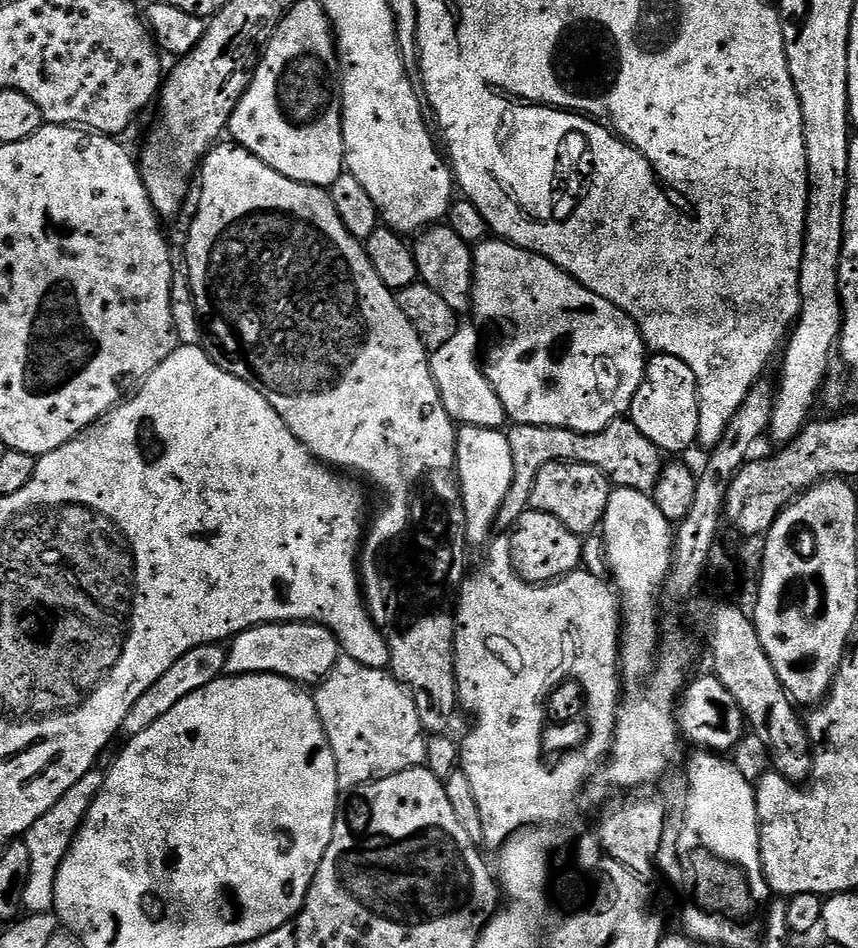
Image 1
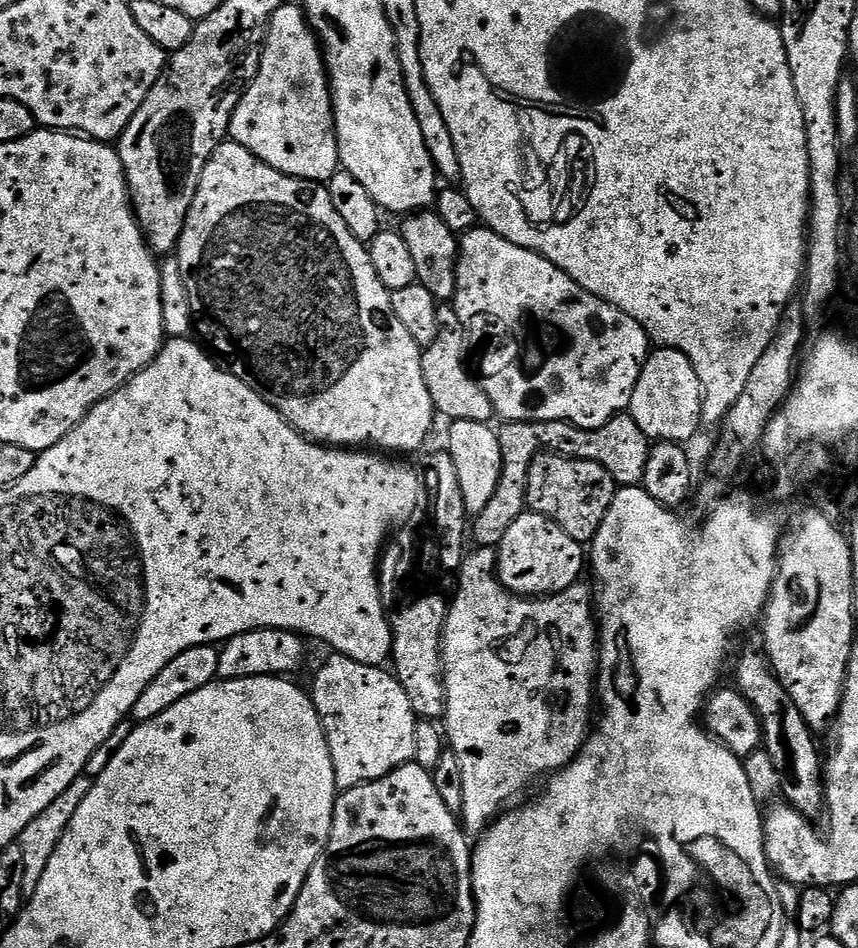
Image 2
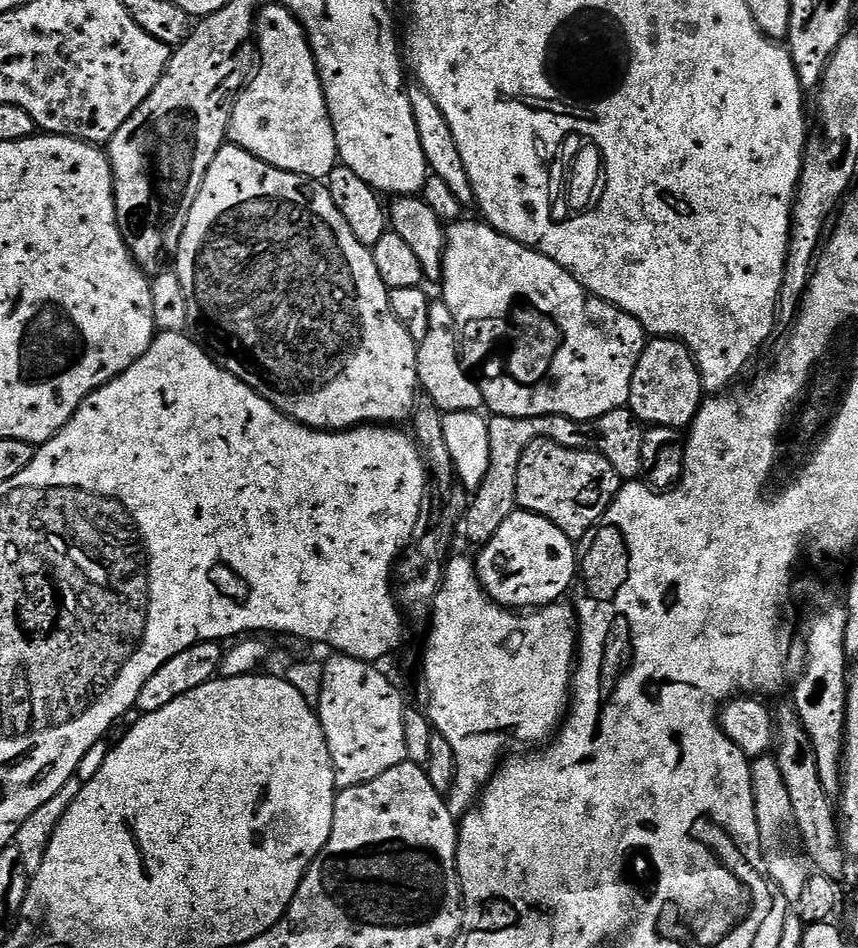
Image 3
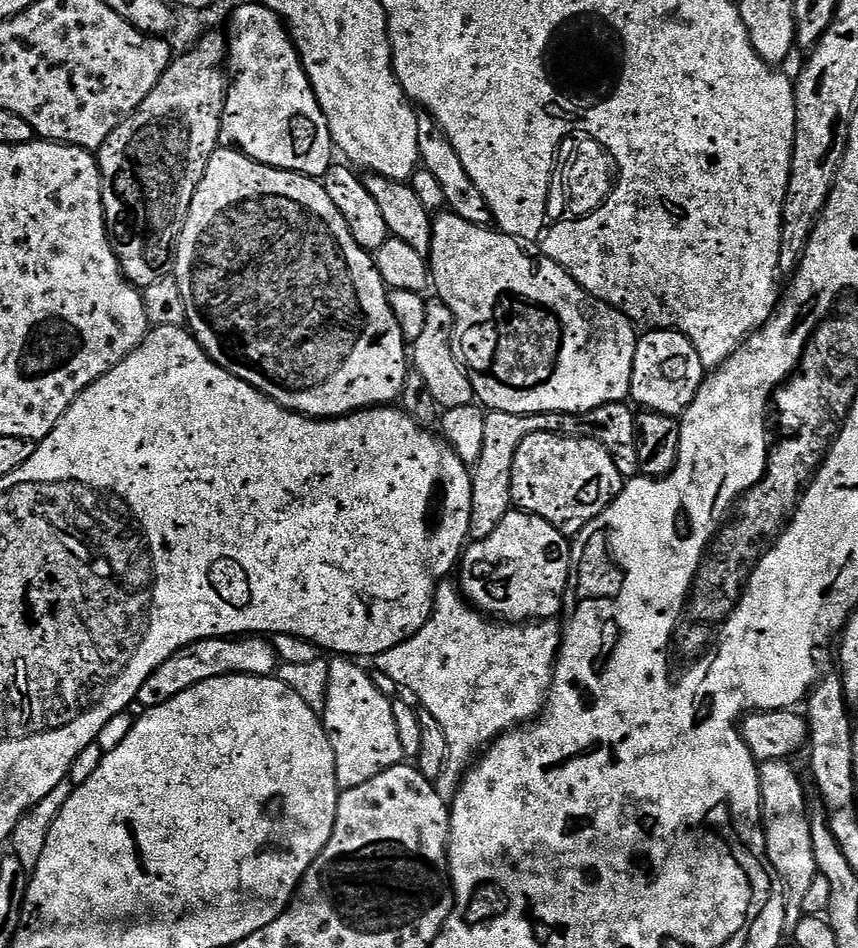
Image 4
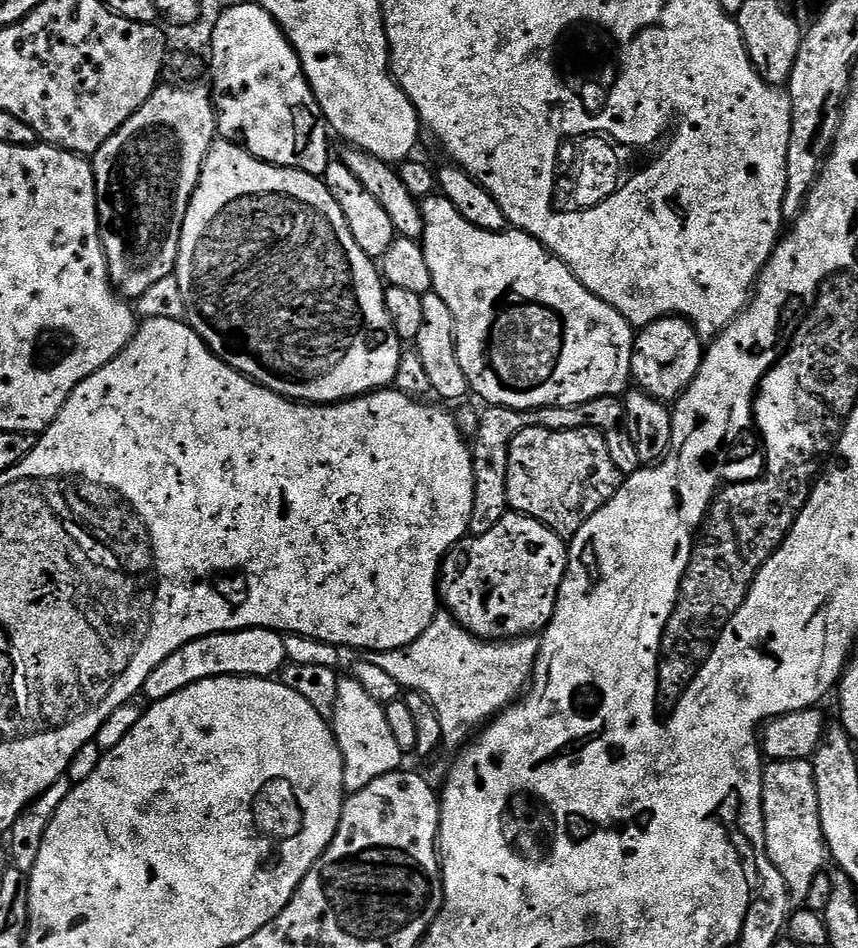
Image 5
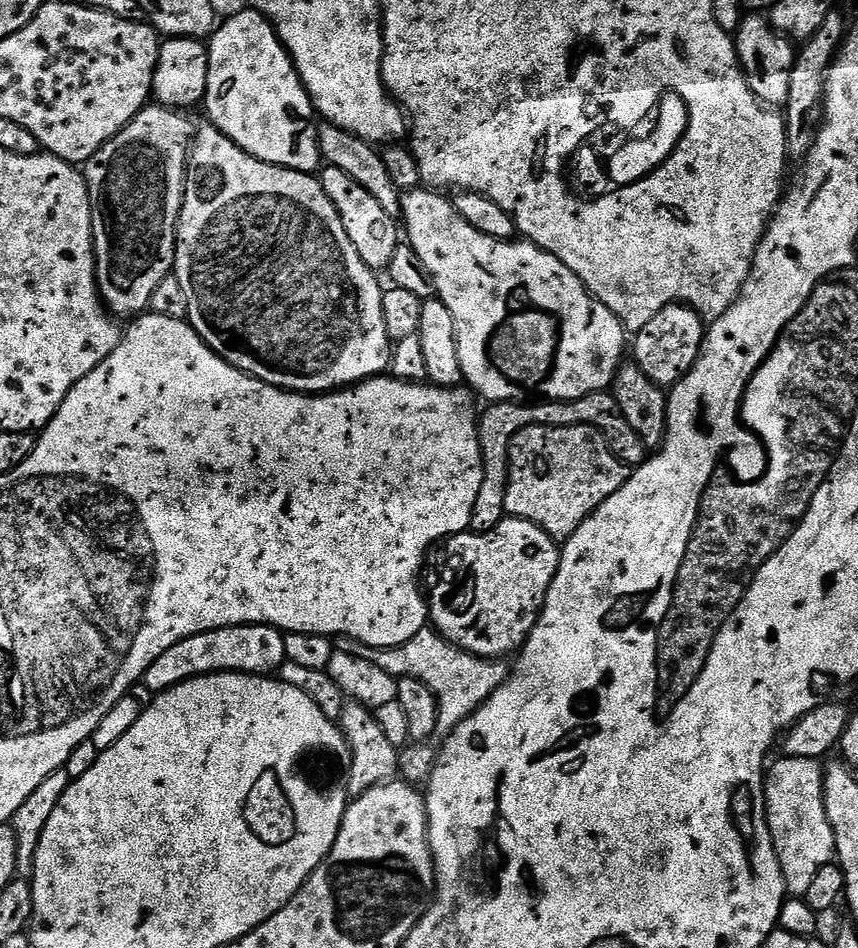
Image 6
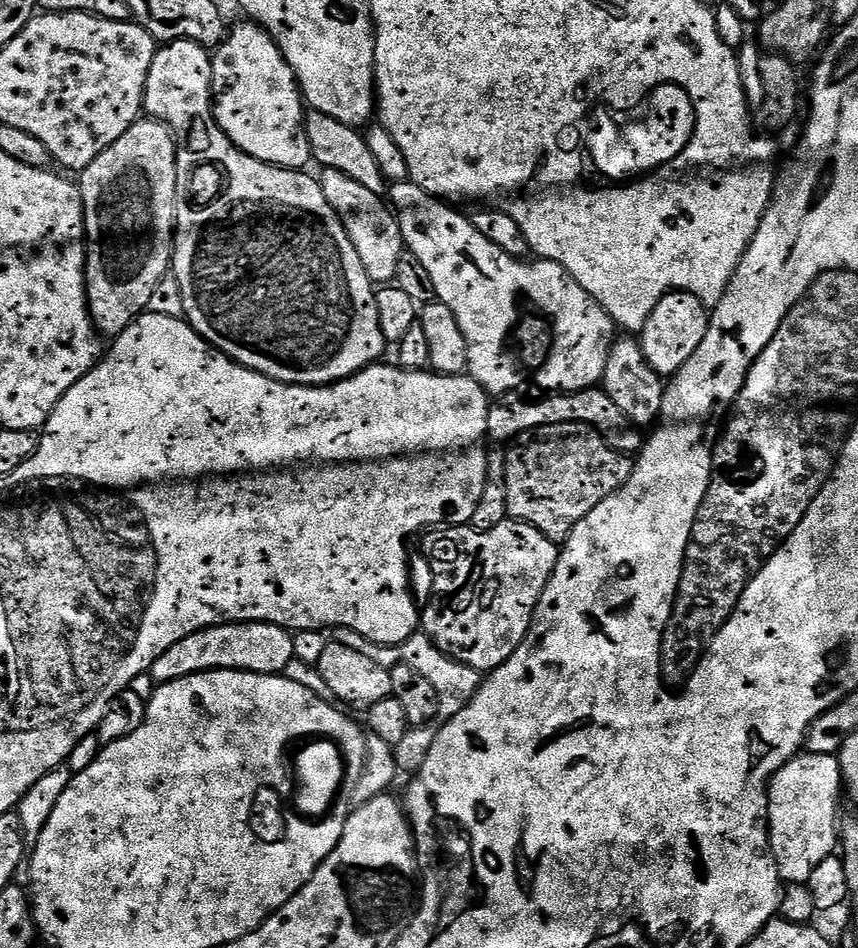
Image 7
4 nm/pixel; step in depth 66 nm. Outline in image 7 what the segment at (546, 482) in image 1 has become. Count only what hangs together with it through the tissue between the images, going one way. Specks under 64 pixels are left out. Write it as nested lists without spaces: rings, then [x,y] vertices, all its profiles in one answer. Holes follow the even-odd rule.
[[[547,424],[523,432],[504,452],[504,489],[509,517],[534,526],[546,538],[563,542],[594,506],[628,481],[633,467],[633,461],[625,453],[613,450],[588,424]]]

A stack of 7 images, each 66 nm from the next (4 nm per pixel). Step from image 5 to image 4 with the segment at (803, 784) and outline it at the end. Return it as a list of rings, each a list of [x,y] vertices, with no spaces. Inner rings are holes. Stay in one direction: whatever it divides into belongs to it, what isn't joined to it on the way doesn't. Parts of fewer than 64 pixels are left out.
[[[775,760],[760,764],[760,806],[764,826],[764,841],[768,847],[768,861],[776,875],[784,881],[786,903],[784,909],[789,918],[804,915],[802,898],[810,891],[810,882],[818,874],[814,856],[814,842],[810,836],[810,799],[789,761]]]

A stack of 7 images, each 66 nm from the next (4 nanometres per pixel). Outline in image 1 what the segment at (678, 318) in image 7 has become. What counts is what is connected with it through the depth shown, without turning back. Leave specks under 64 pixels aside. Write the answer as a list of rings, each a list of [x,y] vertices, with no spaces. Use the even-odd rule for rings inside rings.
[[[656,354],[647,361],[644,369],[644,381],[634,394],[630,419],[661,453],[684,452],[693,443],[697,443],[700,431],[700,395],[696,389],[694,370],[682,362],[682,358]]]

